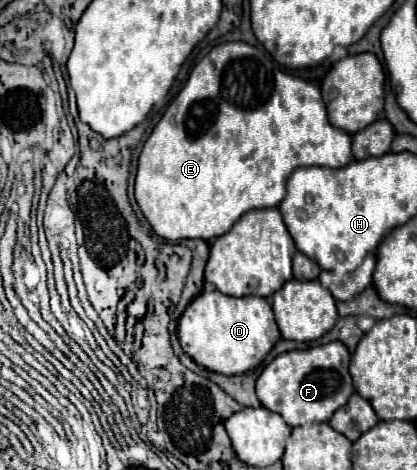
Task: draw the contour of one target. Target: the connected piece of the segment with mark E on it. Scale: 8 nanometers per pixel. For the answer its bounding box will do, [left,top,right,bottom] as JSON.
[135,41,353,243]

